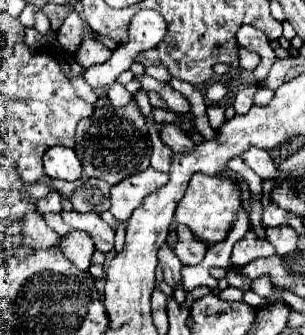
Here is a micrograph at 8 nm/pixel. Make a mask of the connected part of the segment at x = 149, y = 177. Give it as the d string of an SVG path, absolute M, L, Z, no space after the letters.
M151 167L139 175L131 175L123 179L123 183L117 183L111 187L111 197L109 197L111 209L109 211L113 213L115 219L127 221L131 213L135 211L135 207L139 207L143 197L159 189L163 183L167 183L167 179L169 179L167 173L159 173Z

